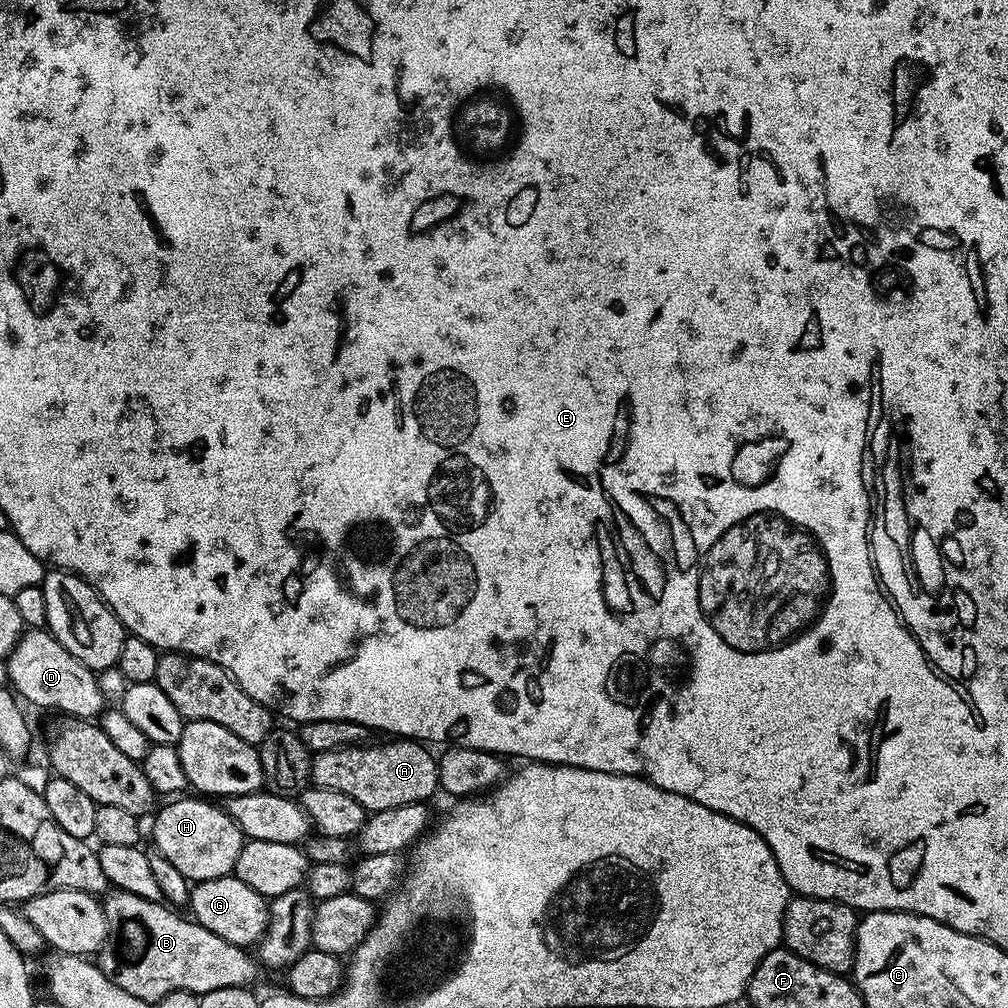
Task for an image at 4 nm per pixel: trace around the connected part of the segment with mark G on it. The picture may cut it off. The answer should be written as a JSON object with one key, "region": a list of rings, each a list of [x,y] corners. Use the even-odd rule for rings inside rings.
{"region":[[[235,874],[195,881],[188,893],[187,907],[192,908],[190,916],[196,923],[206,926],[210,934],[218,934],[218,938],[226,938],[226,942],[239,948],[251,949],[259,945],[268,929],[269,901],[262,894],[258,894],[258,890],[246,886],[246,882],[242,882],[242,878]]]}

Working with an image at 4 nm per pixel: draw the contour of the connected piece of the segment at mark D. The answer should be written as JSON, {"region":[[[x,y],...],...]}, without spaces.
{"region":[[[44,628],[25,631],[6,661],[8,684],[21,701],[29,700],[36,708],[49,708],[56,712],[52,714],[77,716],[80,720],[92,720],[105,711],[106,701],[97,673],[70,654],[70,650]]]}

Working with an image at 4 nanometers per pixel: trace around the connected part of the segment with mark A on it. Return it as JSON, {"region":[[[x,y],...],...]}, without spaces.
{"region":[[[392,738],[389,741],[389,744],[365,742],[351,748],[315,753],[311,783],[318,788],[350,794],[350,798],[362,805],[368,814],[390,810],[394,806],[431,801],[440,783],[437,757],[431,756],[423,743],[411,738]]]}

